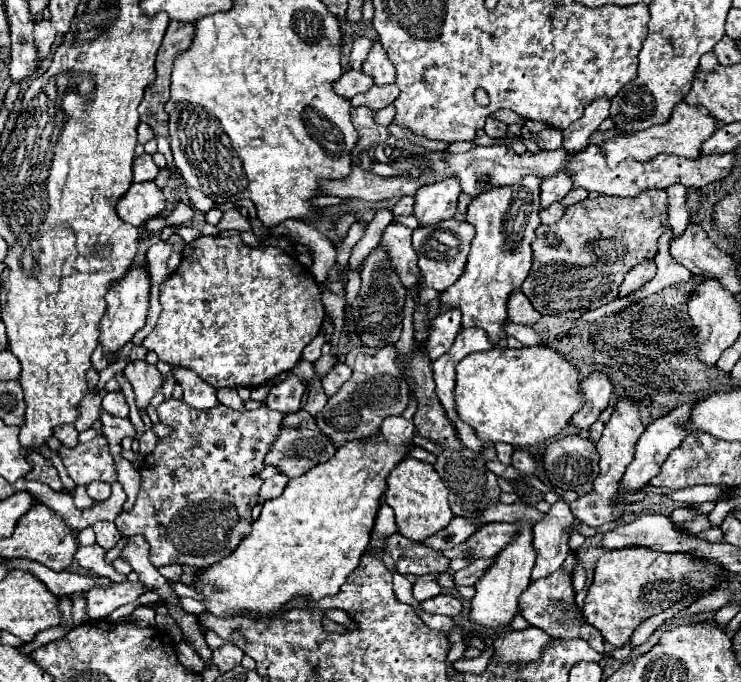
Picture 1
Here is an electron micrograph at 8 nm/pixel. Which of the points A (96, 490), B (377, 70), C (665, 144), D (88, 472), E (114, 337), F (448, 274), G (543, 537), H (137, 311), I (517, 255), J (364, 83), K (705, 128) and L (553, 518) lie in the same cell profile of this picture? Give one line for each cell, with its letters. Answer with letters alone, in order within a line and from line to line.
A
B
C K
D
E H
F
G L
I
J

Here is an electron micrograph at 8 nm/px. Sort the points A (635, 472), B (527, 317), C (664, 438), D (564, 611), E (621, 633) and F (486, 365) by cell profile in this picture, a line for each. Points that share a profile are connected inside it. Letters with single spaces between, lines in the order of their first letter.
A C
B
D
E
F

